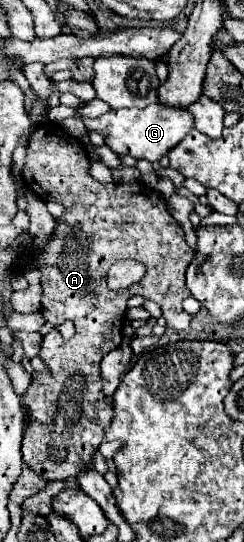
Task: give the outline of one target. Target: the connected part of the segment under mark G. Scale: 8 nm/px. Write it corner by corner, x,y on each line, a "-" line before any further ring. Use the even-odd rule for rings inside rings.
151,104
149,108
123,108
109,110
99,118
83,118
87,130
95,130
105,138
105,144
117,154
129,154
133,158
145,158
149,162
159,162
173,146
177,146
193,130
193,114
187,108
173,108
165,104

